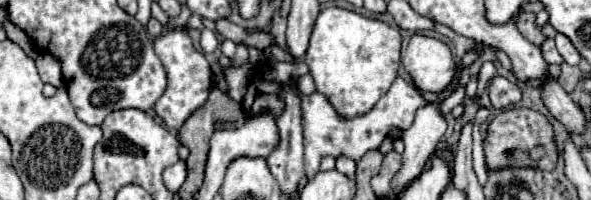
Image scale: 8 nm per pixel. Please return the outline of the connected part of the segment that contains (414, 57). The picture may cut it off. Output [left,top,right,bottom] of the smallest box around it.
[401,34,455,92]

